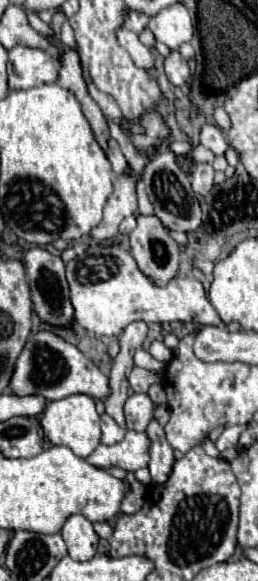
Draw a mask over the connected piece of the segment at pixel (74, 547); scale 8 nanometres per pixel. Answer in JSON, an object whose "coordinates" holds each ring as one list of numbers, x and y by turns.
{"coordinates":[[72,515,64,527,62,537,68,547,68,555,76,561,88,561,96,555,98,535,92,529,92,523,84,515]]}

